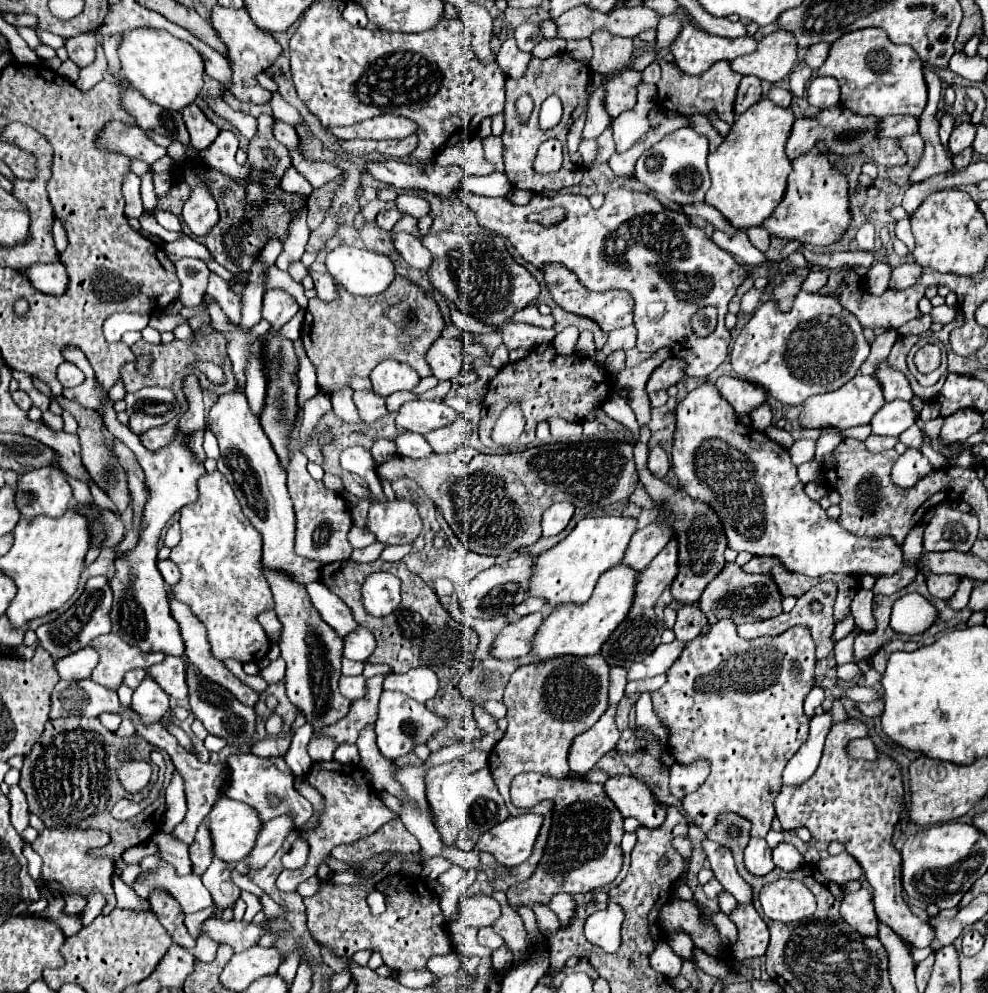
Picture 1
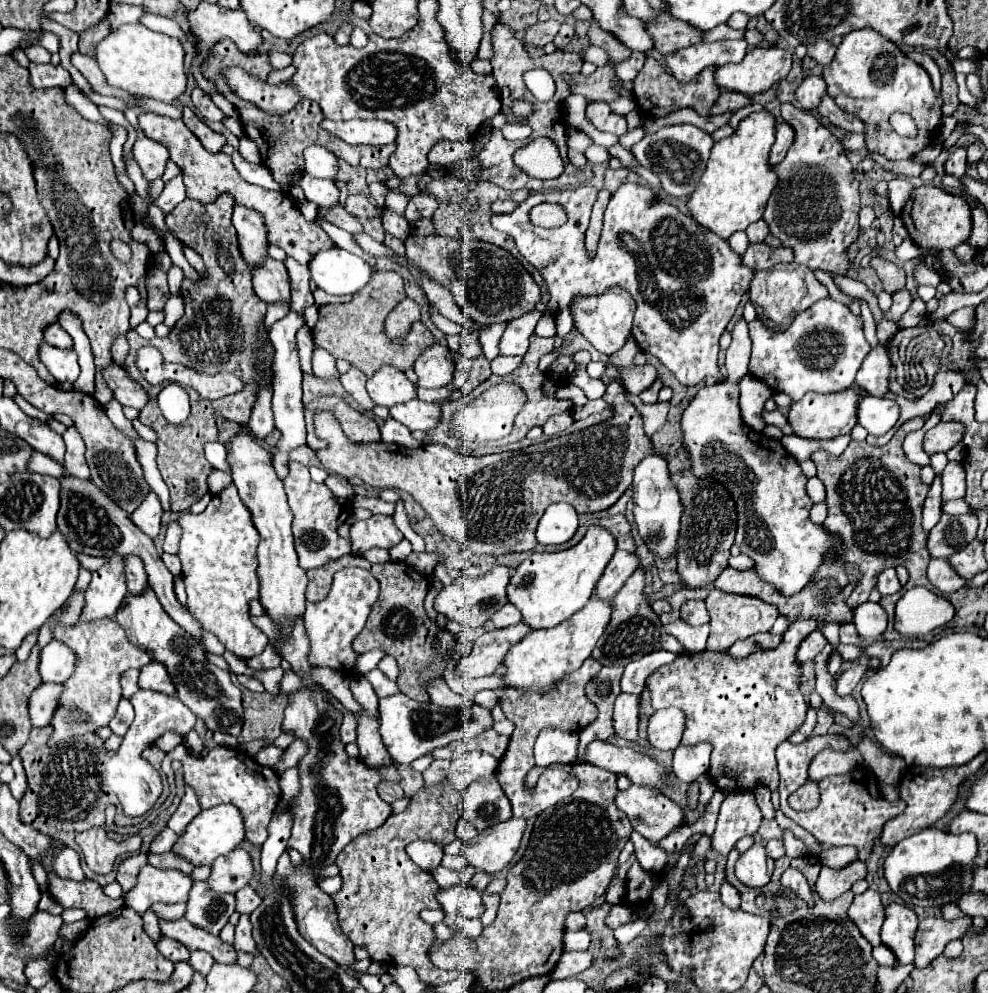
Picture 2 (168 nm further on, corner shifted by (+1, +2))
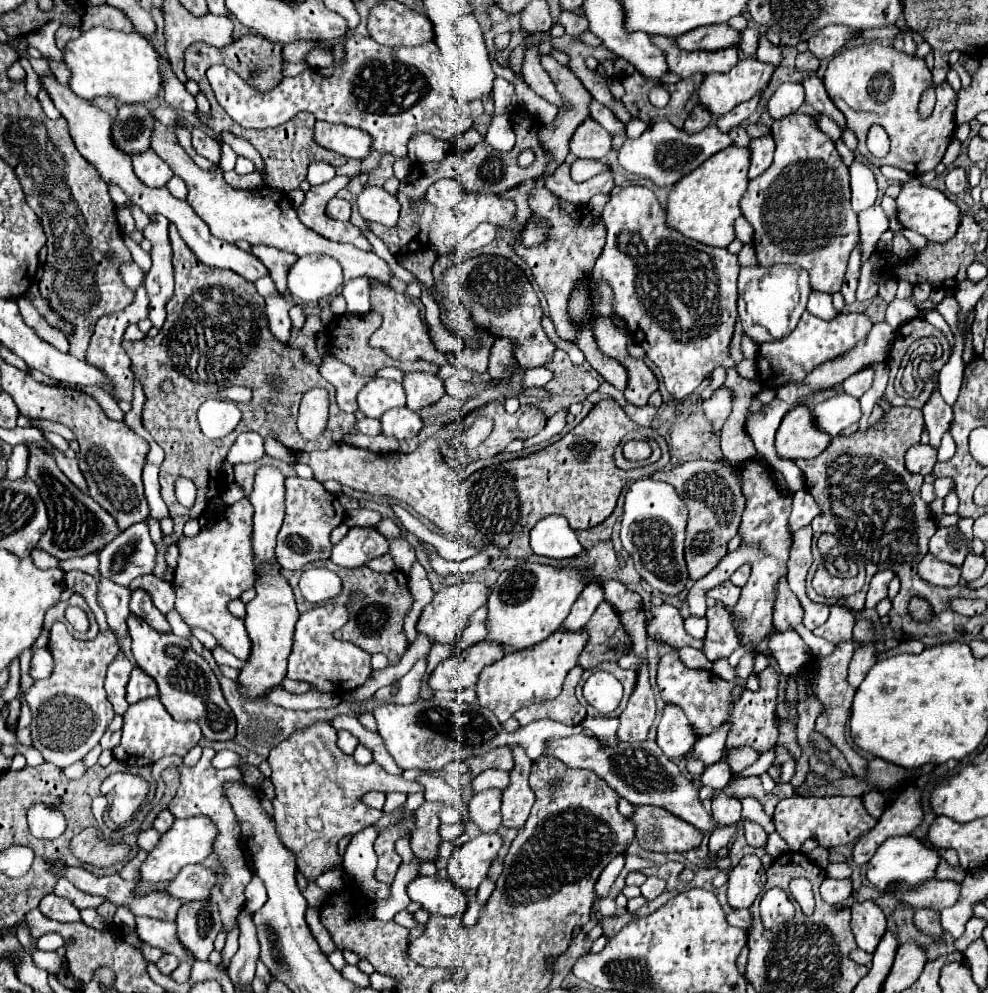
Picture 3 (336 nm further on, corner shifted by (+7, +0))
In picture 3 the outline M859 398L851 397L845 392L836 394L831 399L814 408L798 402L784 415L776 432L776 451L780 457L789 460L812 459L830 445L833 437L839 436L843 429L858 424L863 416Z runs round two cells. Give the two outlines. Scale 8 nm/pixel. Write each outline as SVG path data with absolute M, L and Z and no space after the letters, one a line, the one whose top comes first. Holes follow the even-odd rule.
M843 392L816 405L812 408L814 424L821 432L839 436L843 429L861 420L863 413L858 399Z
M798 402L784 415L776 432L776 451L780 457L789 460L812 459L830 445L832 435L821 432L814 424L812 409L807 404Z

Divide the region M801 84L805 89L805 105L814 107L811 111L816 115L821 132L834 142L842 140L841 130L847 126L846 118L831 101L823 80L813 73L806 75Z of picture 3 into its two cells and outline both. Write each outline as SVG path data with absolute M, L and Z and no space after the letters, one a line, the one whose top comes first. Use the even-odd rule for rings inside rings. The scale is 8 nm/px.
M813 73L812 75L806 75L801 84L805 89L805 105L806 107L809 105L814 107L814 111L811 110L814 115L825 114L826 117L831 117L839 125L840 130L847 126L846 118L831 101L823 80L820 80Z
M817 114L817 125L820 127L821 132L832 141L836 142L842 140L842 131L840 127L831 117L826 117L825 114Z

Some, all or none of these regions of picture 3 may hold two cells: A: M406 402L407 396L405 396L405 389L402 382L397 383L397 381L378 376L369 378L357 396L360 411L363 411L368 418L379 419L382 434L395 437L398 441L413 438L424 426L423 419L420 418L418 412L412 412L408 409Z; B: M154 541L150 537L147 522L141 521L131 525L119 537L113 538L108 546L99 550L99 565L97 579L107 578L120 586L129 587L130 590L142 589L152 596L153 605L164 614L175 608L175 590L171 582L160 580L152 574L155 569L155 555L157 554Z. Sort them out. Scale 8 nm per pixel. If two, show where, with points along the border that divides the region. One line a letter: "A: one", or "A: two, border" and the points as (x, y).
A: two, border (405, 406), (389, 408), (381, 415), (380, 419)
B: two, border (151, 574), (147, 573), (137, 576), (129, 586)

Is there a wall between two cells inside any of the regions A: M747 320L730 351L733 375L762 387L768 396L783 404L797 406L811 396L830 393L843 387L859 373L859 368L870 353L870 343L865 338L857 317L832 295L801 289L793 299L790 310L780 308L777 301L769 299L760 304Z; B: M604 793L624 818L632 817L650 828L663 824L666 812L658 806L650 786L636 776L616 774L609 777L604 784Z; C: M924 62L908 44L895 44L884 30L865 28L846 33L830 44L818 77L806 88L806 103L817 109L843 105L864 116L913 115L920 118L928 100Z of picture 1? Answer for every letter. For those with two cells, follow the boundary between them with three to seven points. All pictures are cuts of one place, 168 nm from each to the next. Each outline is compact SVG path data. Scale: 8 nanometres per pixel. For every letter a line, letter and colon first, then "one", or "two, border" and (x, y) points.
A: one
B: one
C: two, border (819, 76), (832, 76), (838, 82), (840, 103)

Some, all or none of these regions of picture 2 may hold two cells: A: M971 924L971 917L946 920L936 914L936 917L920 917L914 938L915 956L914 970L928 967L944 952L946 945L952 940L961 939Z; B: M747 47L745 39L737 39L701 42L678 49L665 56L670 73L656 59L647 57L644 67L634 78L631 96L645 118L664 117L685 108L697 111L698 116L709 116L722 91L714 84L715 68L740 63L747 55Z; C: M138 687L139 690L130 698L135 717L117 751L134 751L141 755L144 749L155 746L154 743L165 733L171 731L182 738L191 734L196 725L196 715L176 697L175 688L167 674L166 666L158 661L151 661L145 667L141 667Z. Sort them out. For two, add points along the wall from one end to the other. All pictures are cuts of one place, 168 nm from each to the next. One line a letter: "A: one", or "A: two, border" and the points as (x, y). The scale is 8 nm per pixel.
A: one
B: two, border (715, 67), (708, 66), (703, 68), (686, 82), (677, 80), (670, 71)
C: two, border (139, 689), (157, 691), (175, 694)

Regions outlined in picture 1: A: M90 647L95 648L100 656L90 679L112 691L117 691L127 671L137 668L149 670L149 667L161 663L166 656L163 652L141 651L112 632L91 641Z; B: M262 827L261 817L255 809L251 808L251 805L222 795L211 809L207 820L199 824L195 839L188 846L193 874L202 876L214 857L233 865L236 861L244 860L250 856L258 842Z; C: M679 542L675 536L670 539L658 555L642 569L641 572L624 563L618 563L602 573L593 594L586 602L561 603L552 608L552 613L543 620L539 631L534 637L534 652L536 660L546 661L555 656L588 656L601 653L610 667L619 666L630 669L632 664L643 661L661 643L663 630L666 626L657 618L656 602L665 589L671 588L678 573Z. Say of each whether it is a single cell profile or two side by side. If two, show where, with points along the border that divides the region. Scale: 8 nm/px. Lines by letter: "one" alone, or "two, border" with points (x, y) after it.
A: one
B: two, border (205, 821), (210, 831), (212, 854), (214, 856)
C: two, border (640, 572), (630, 611), (622, 623), (602, 643), (600, 652)

